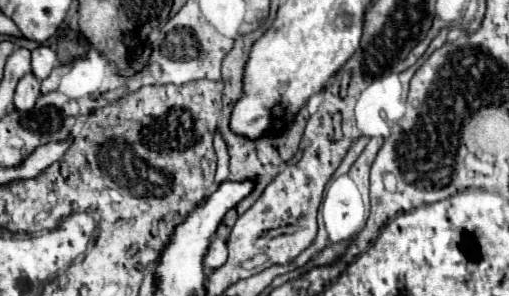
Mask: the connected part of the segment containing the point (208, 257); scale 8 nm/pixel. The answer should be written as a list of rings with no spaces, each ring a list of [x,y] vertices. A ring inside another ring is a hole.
[[[213,237],[211,243],[209,243],[209,249],[205,253],[205,259],[203,259],[203,265],[205,267],[211,267],[211,269],[217,269],[225,263],[227,259],[227,245],[221,237]]]

